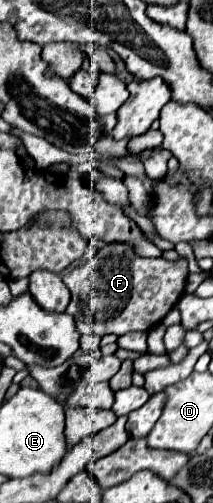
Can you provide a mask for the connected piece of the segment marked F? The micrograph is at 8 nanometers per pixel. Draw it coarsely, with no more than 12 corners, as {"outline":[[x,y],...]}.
{"outline":[[103,245],[63,277],[81,335],[149,331],[187,261]]}

